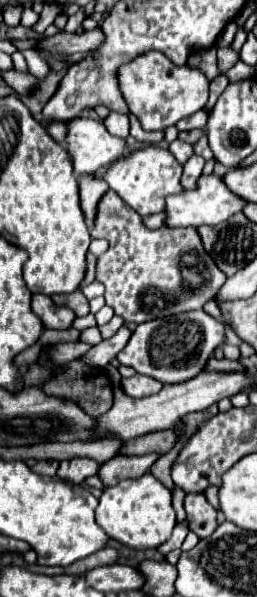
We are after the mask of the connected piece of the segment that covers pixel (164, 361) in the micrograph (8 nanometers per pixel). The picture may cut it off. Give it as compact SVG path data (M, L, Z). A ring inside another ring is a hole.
M202 309L190 313L178 313L166 319L154 319L142 323L132 333L128 345L118 353L118 361L136 369L140 375L154 377L160 383L182 383L206 369L206 361L218 347L226 343L226 331L220 321L204 313Z

